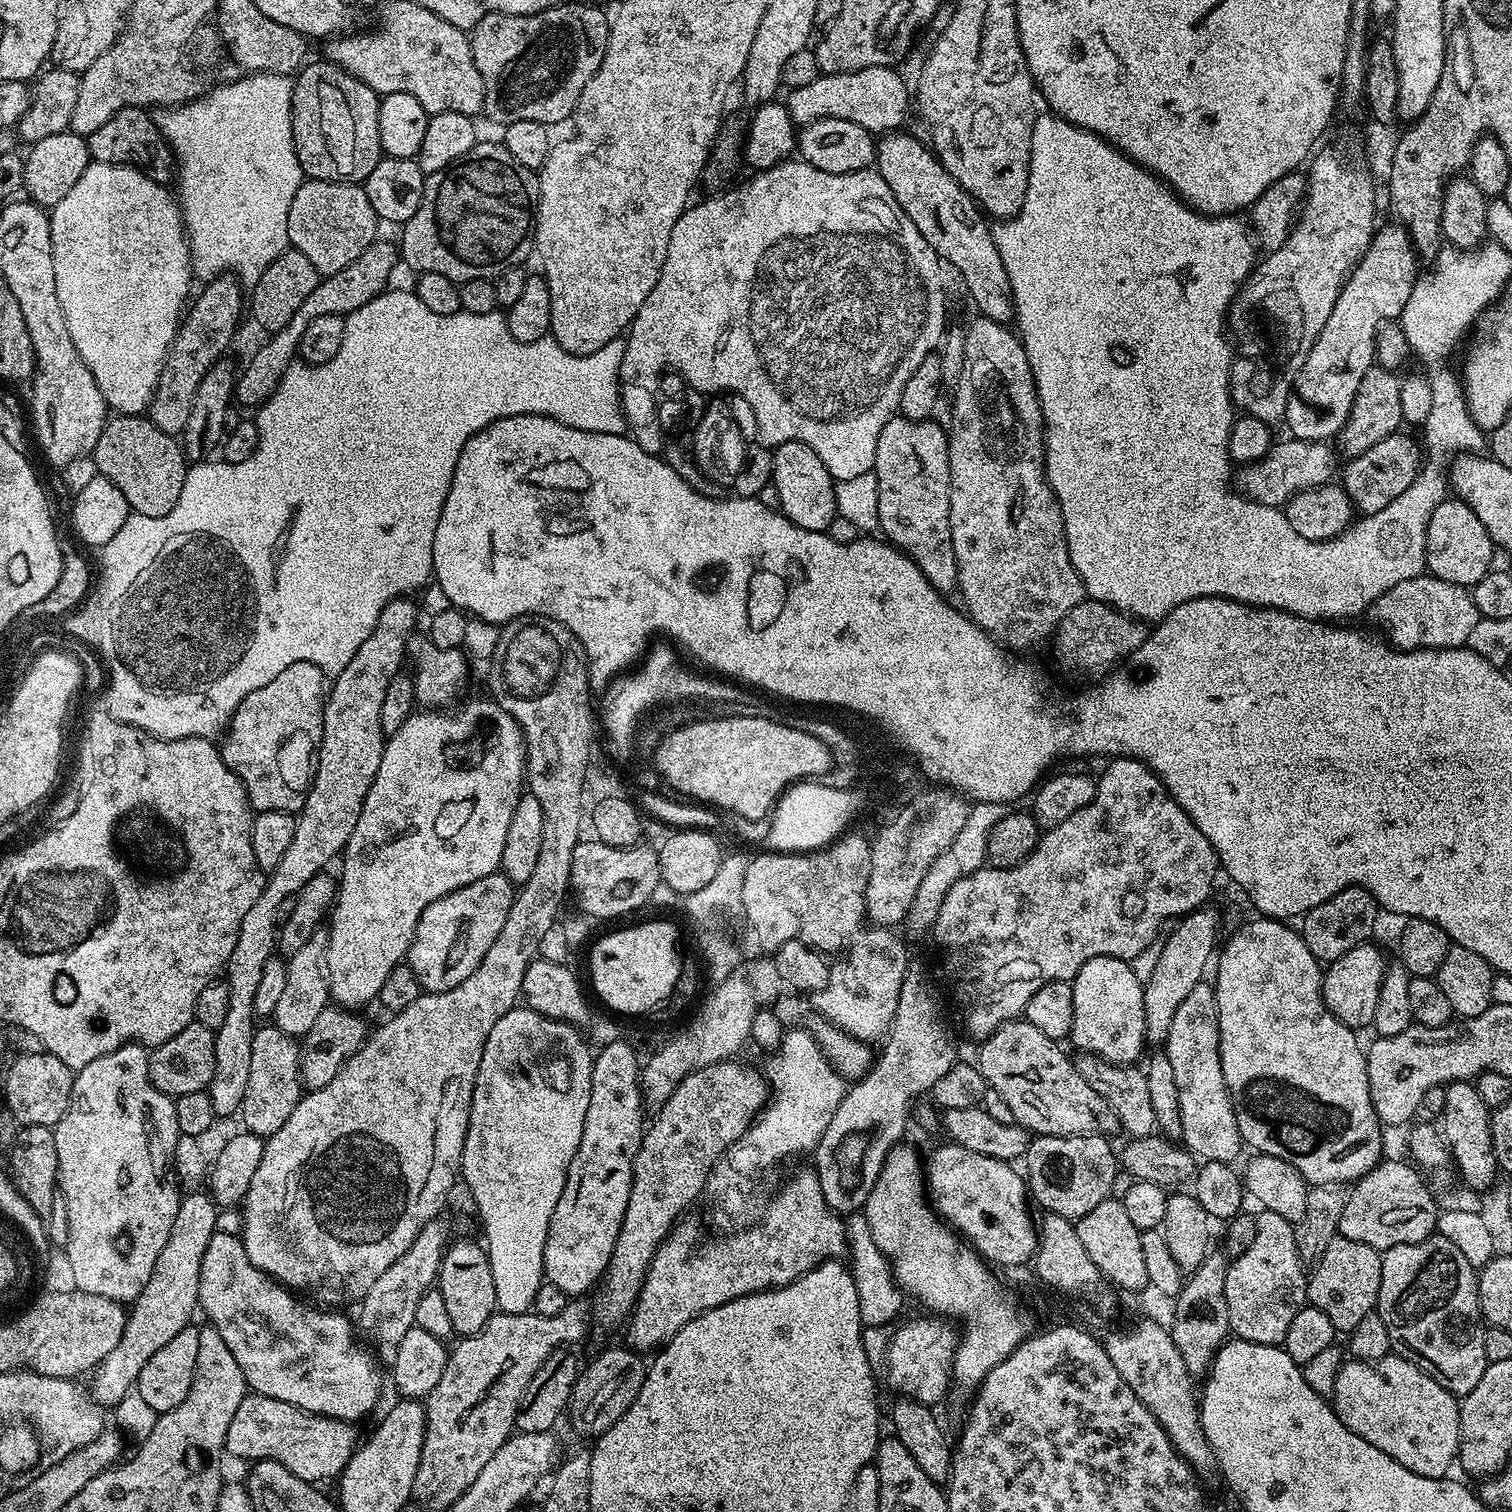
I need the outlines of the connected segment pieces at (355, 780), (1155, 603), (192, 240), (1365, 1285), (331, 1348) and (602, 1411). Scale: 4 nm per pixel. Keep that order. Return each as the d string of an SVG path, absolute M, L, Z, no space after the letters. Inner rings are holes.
M401 598L389 602L382 614L378 614L378 622L374 630L370 630L370 638L366 638L366 642L358 646L358 654L354 654L354 658L346 662L342 671L335 673L333 680L336 681L333 684L331 681L327 689L320 751L316 754L316 773L312 776L312 785L308 787L306 802L296 816L294 839L290 846L286 846L286 854L282 854L278 866L267 873L258 902L254 902L254 906L246 910L242 926L238 926L238 942L234 942L234 954L230 954L228 959L226 983L230 990L230 1006L226 1010L226 1022L222 1022L222 1026L214 1033L214 1078L206 1089L217 1117L224 1118L231 1112L233 1115L246 1094L246 1082L250 1079L250 1042L254 1031L252 1020L256 1016L254 994L262 982L262 970L266 962L273 959L278 948L278 917L289 898L295 897L302 886L310 882L310 878L325 871L329 867L327 864L343 853L344 847L350 842L350 834L354 834L354 826L358 826L362 802L374 782L374 774L378 774L378 762L382 762L384 753L386 737L382 730L382 697L386 695L386 686L390 686L393 676L401 671L400 662L404 662L406 658L406 641L417 631L416 616L418 617L418 604L415 599L412 601L412 598Z
M1044 114L1037 115L1036 121L1034 122L1034 130L1032 131L1032 153L1030 154L1030 178L1028 179L1026 198L1022 202L1022 210L1017 216L1005 219L1003 222L993 223L991 230L992 237L994 238L994 246L998 246L998 258L1002 258L1002 266L1006 266L1006 278L1010 278L1010 290L1012 291L1014 306L1016 307L1014 324L1018 329L1020 340L1024 343L1026 358L1032 367L1032 377L1036 383L1036 393L1040 399L1040 409L1044 415L1044 473L1048 476L1048 485L1052 487L1052 493L1055 494L1056 501L1060 504L1062 518L1064 519L1064 533L1066 534L1066 542L1070 550L1070 562L1074 566L1074 570L1082 578L1085 593L1087 593L1091 599L1102 602L1103 604L1108 604L1112 608L1117 608L1117 610L1124 613L1125 616L1130 616L1132 619L1141 622L1159 622L1170 614L1170 610L1182 606L1182 602L1190 602L1196 598L1206 598L1207 596L1237 600L1239 604L1247 604L1249 608L1280 608L1283 612L1292 612L1296 616L1306 616L1310 620L1332 622L1337 619L1335 616L1356 616L1359 612L1360 615L1367 613L1373 602L1382 594L1386 594L1386 590L1398 586L1398 582L1406 582L1410 578L1421 575L1426 568L1424 563L1424 559L1426 558L1426 526L1430 522L1430 514L1434 514L1434 510L1446 499L1450 492L1450 476L1446 471L1450 464L1448 456L1456 458L1461 454L1480 454L1483 453L1486 448L1485 429L1477 426L1470 418L1461 377L1457 375L1457 373L1455 376L1454 373L1446 368L1436 368L1432 372L1432 377L1428 380L1428 413L1424 416L1425 441L1423 440L1423 443L1426 445L1427 456L1423 461L1420 472L1414 478L1414 482L1406 490L1406 494L1398 494L1398 498L1394 498L1394 502L1390 502L1390 506L1382 506L1382 510L1369 512L1363 518L1360 518L1364 520L1357 519L1355 523L1345 530L1343 536L1336 536L1329 541L1307 540L1306 538L1302 538L1302 534L1296 533L1294 526L1290 526L1290 522L1285 518L1281 509L1262 506L1258 502L1249 500L1247 496L1237 491L1233 485L1233 489L1228 485L1231 480L1232 483L1234 480L1234 465L1232 463L1232 457L1228 455L1228 443L1230 442L1232 425L1236 422L1238 412L1234 407L1234 388L1232 385L1232 352L1234 356L1234 344L1230 339L1229 333L1226 331L1226 325L1228 322L1228 310L1231 308L1233 300L1236 299L1236 295L1238 295L1240 289L1244 287L1244 283L1246 283L1248 277L1252 275L1258 263L1258 255L1256 256L1256 252L1258 253L1258 244L1254 239L1253 233L1250 231L1249 225L1245 223L1245 221L1244 225L1243 222L1239 220L1241 217L1236 214L1229 214L1227 216L1205 216L1203 212L1198 212L1195 208L1188 207L1159 176L1155 176L1153 172L1148 172L1141 164L1135 164L1125 152L1118 151L1110 141L1103 140L1097 132L1091 132L1085 128L1074 126L1069 120L1064 120L1061 116L1055 114L1047 115L1048 116L1044 116Z
M253 72L241 80L217 83L197 100L160 108L155 113L158 130L168 141L178 165L178 207L184 217L190 263L197 279L231 274L241 285L251 288L267 266L289 247L290 202L294 202L298 186L306 179L292 137L293 83L293 77L282 72Z
M1338 1234L1332 1239L1330 1246L1322 1250L1322 1258L1315 1261L1313 1268L1316 1269L1313 1272L1311 1269L1308 1276L1307 1303L1313 1308L1322 1310L1322 1314L1326 1314L1330 1322L1334 1322L1337 1333L1353 1332L1358 1322L1362 1322L1362 1318L1373 1315L1378 1290L1382 1286L1382 1255L1377 1249L1366 1246L1366 1242L1350 1242L1350 1238Z
M218 1230L210 1238L210 1246L206 1246L206 1254L202 1254L200 1263L198 1308L208 1315L207 1323L222 1334L230 1354L234 1354L238 1366L242 1366L242 1374L255 1395L278 1398L278 1402L290 1402L290 1406L298 1406L304 1412L349 1422L358 1422L375 1410L384 1380L386 1384L386 1376L380 1373L376 1365L377 1357L372 1357L366 1349L356 1344L351 1322L339 1316L336 1313L339 1311L321 1310L297 1298L279 1280L273 1280L258 1270L258 1266L250 1262L244 1241L237 1233L235 1236L232 1232Z
M631 1347L608 1348L600 1352L588 1368L581 1367L576 1377L576 1384L572 1388L572 1396L568 1400L566 1409L567 1419L572 1419L572 1428L584 1436L595 1438L601 1436L638 1398L638 1390L642 1390L642 1382L646 1371L646 1360L643 1360L639 1351ZM632 1351L632 1352L631 1352ZM640 1355L640 1356L639 1356Z

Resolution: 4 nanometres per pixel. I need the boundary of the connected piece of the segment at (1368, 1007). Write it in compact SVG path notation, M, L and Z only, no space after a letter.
M1375 943L1354 946L1342 958L1331 961L1322 972L1322 995L1324 1004L1337 1016L1346 1027L1353 1030L1368 1028L1374 1018L1374 1010L1378 1007L1378 996L1382 990L1382 978L1386 967L1386 959L1375 948Z

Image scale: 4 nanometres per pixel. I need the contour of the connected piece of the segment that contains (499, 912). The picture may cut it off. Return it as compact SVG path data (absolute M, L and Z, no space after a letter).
M497 870L486 878L478 878L478 882L470 882L470 886L448 892L422 910L406 962L414 970L424 992L450 990L458 986L458 982L466 982L466 978L478 970L482 958L486 958L486 950L494 946L494 938L502 931L513 899L512 881L503 871Z

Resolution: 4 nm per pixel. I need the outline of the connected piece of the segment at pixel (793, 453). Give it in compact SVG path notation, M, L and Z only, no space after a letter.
M791 440L775 445L772 452L771 487L776 487L776 500L779 511L783 512L794 526L802 526L802 530L828 532L838 517L836 510L836 486L830 470L822 466L822 458L806 446L806 442Z

